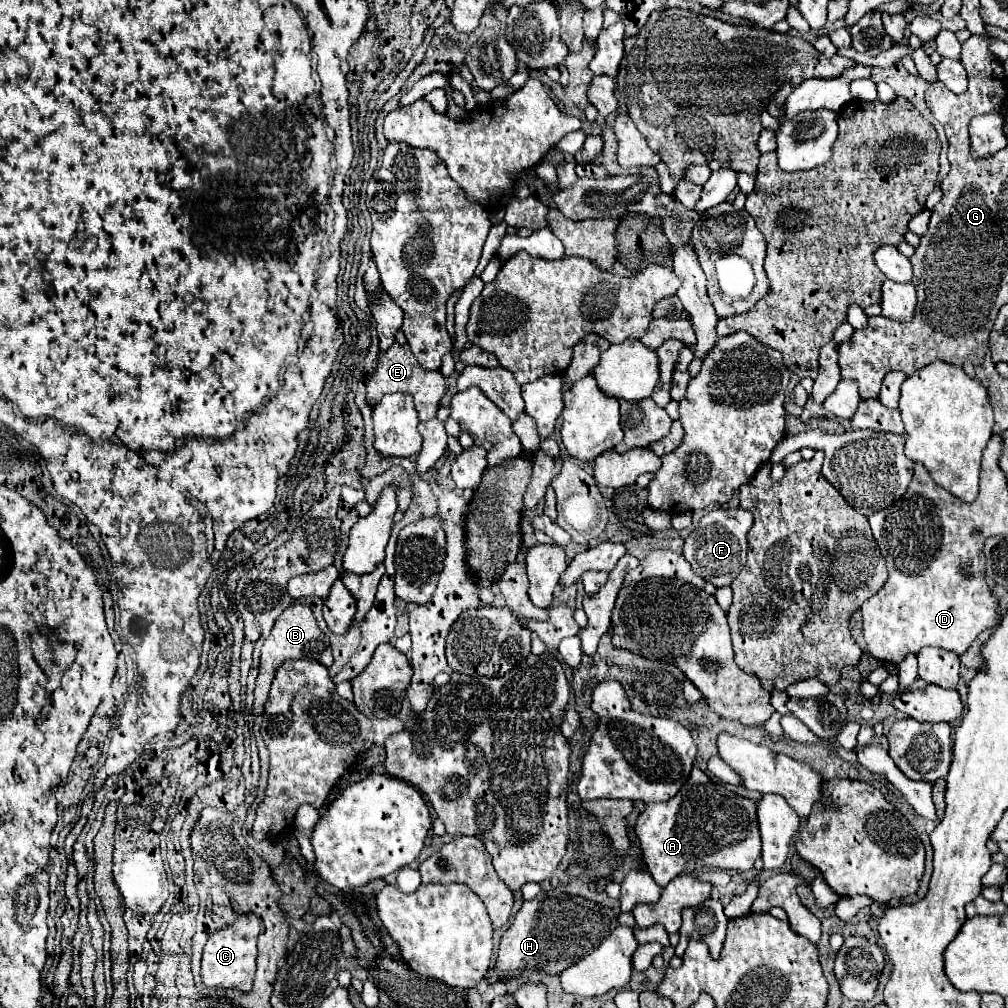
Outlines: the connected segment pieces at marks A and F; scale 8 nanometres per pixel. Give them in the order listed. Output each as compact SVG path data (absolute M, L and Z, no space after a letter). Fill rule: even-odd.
M698 767L692 769L690 779L670 801L644 805L644 811L638 815L638 821L636 821L636 835L644 851L646 867L660 887L666 887L680 873L692 873L702 867L750 871L754 867L754 859L760 855L760 831L756 825L756 803L750 799L738 797L732 791L726 791L726 787L714 783Z
M714 509L706 513L696 529L686 537L684 543L684 557L692 565L692 571L710 581L714 587L730 585L742 567L746 565L746 533L752 527L752 513L746 509Z

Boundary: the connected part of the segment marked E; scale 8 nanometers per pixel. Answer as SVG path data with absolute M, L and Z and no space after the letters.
M394 341L390 345L390 349L386 353L380 353L376 363L374 363L374 373L366 383L366 403L370 407L378 405L380 399L386 393L408 393L414 399L414 407L420 413L418 419L420 421L427 421L436 417L436 411L440 407L440 399L446 393L446 379L442 377L440 371L428 371L424 369L416 357L412 355L412 351L408 349L408 345L400 345L398 341Z

